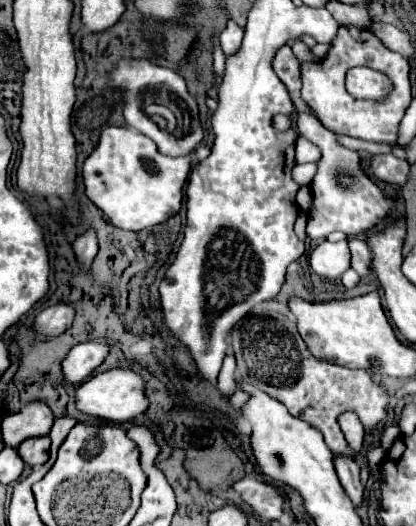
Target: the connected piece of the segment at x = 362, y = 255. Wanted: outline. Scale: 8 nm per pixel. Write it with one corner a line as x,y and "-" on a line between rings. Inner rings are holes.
349,237
347,243
349,243
349,251
351,251
351,267
353,267
359,275
369,273
367,263
369,263
369,257
371,257
371,255
369,255
367,245
365,245
359,237

